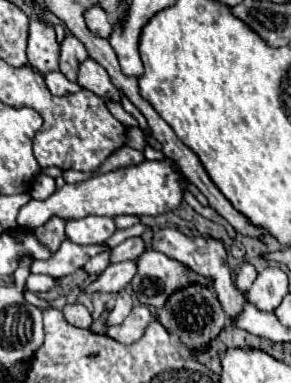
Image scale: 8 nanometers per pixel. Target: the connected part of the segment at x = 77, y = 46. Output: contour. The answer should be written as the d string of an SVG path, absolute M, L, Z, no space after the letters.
M67 32L63 42L61 42L61 54L59 54L59 70L75 82L77 78L77 66L87 58L85 46L71 34Z

